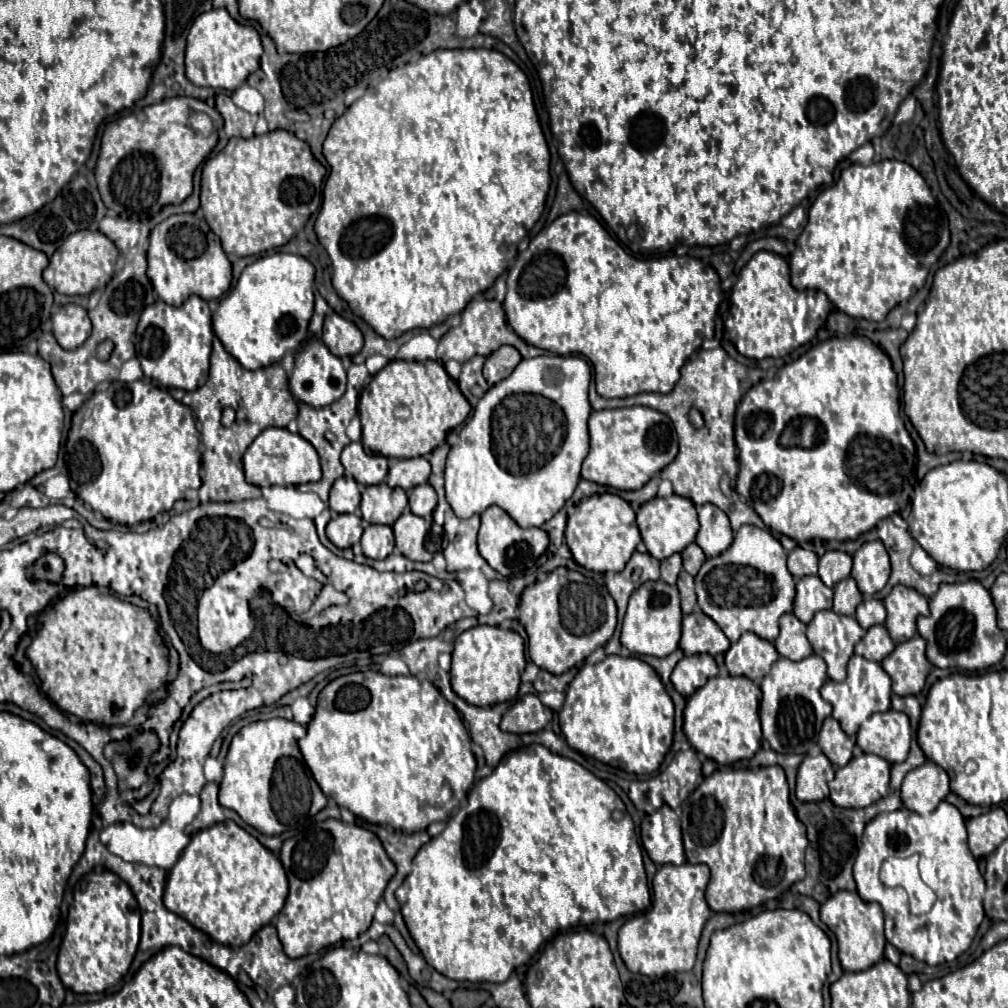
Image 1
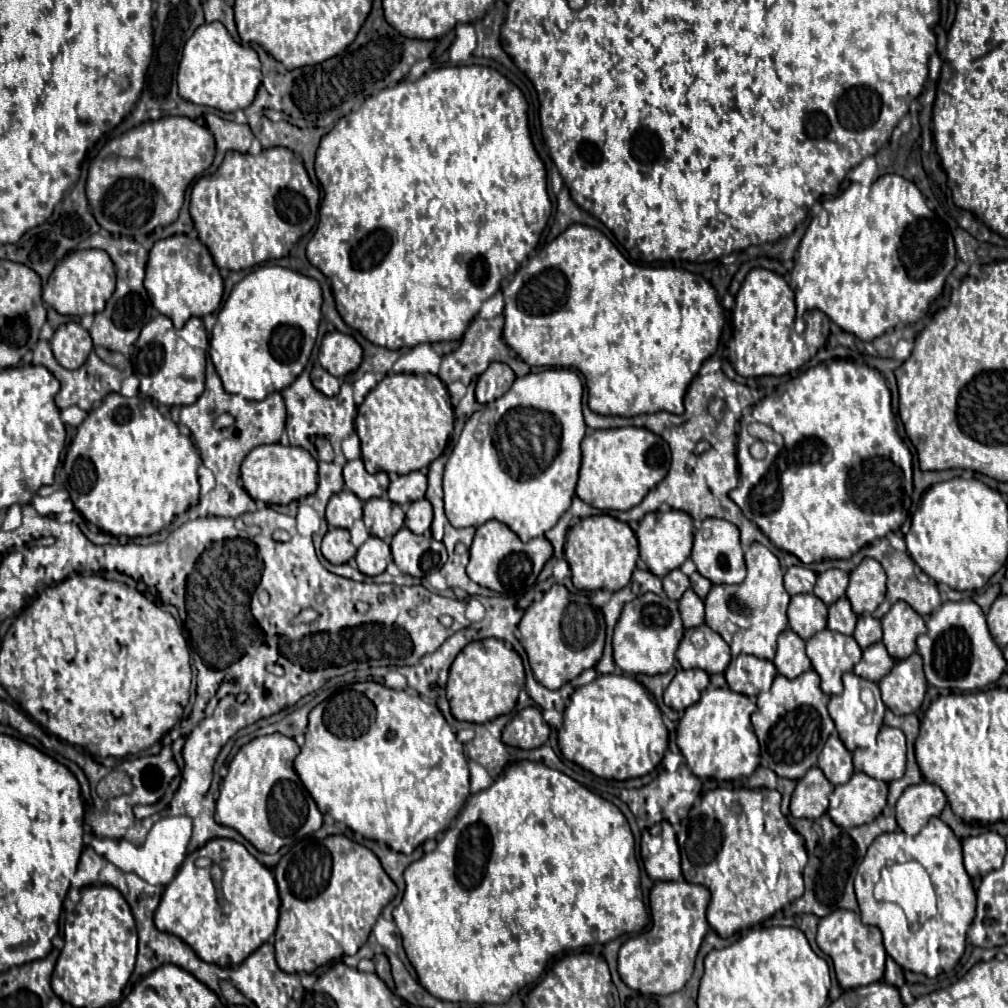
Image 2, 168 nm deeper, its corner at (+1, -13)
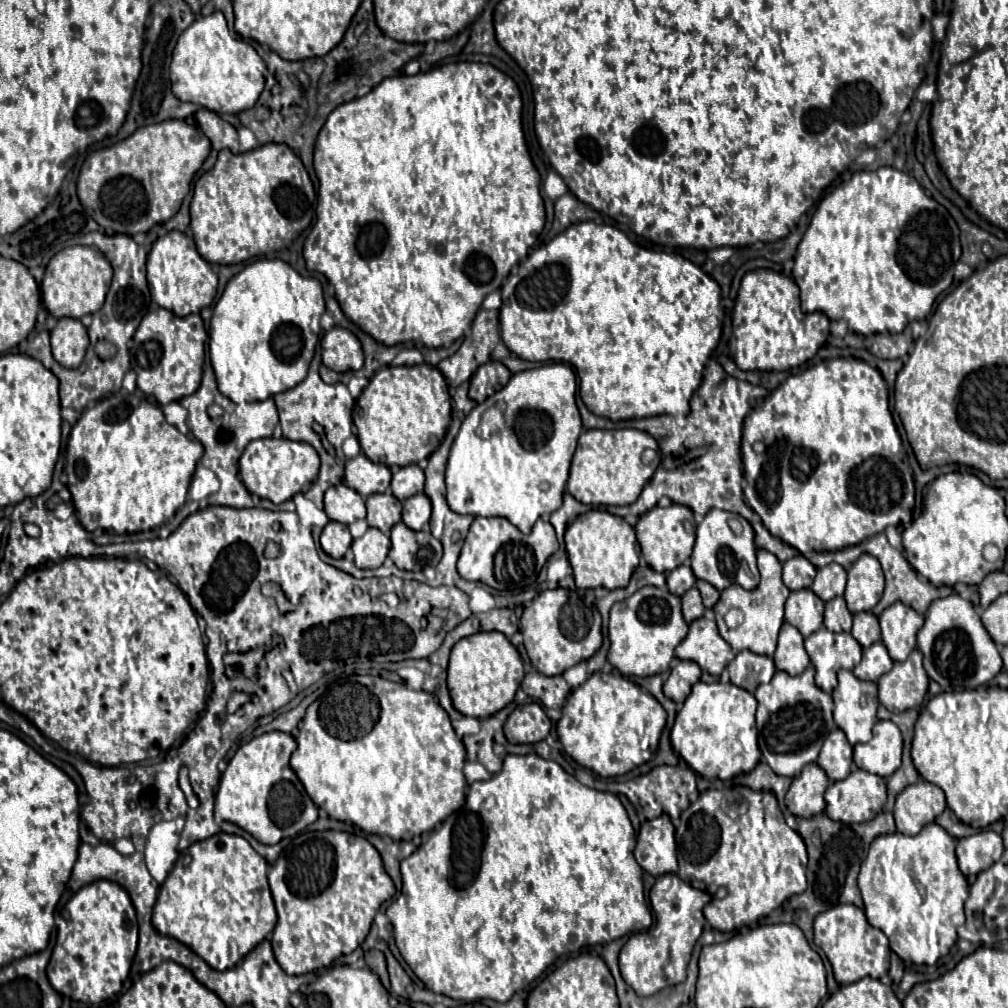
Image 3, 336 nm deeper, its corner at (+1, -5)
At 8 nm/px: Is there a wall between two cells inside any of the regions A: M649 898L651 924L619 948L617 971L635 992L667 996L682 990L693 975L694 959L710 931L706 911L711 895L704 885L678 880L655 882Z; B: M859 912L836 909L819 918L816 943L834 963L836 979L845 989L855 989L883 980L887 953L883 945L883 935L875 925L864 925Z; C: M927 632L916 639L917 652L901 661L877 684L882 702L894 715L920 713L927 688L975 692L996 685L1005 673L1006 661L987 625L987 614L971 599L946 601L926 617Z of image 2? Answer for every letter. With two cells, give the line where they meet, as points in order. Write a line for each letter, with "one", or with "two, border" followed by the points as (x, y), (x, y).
A: one
B: one
C: two, border (916, 652), (922, 659), (923, 673), (929, 686)

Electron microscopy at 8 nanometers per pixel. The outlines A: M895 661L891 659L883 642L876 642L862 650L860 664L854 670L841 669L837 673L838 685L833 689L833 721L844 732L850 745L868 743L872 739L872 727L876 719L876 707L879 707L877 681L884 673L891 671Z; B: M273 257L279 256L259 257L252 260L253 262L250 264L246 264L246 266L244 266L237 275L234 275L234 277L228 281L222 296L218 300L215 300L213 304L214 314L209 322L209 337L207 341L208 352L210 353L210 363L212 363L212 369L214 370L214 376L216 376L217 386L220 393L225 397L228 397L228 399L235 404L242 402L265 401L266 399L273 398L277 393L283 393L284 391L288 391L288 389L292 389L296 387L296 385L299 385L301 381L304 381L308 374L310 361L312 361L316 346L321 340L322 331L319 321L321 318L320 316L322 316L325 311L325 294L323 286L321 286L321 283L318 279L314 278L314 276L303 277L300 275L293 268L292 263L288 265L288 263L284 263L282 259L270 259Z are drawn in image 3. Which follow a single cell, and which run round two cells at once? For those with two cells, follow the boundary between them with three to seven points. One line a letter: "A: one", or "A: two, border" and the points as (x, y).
A: two, border (852, 670), (851, 672), (861, 680), (876, 682)
B: one

